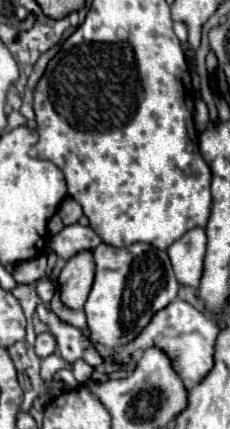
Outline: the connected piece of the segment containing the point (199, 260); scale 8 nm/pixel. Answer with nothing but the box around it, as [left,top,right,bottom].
[167,227,205,287]

